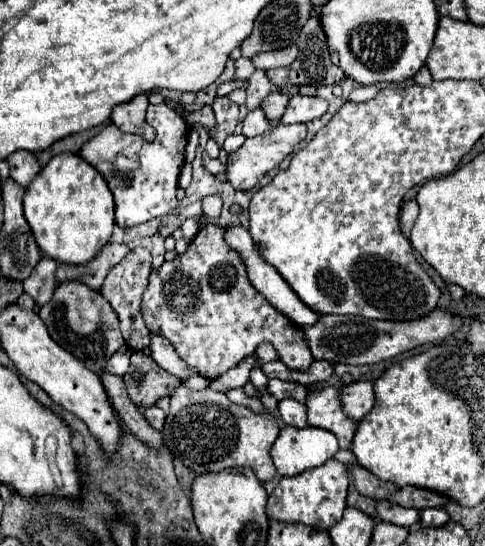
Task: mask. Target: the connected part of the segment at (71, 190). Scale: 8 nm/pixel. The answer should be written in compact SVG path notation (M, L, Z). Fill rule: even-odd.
M54 155L26 187L24 215L46 257L84 265L108 243L114 227L114 197L106 179L80 155Z

